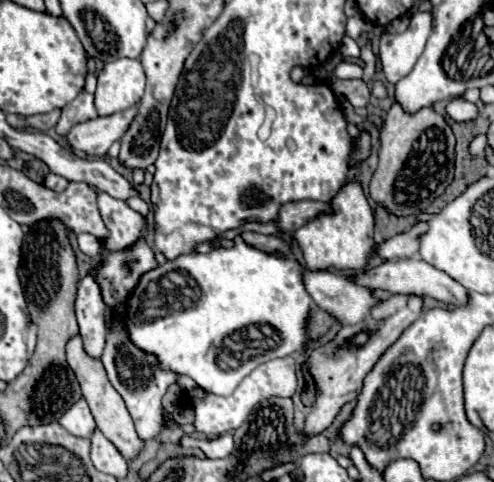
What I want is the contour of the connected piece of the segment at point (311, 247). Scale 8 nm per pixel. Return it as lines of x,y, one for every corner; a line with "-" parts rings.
346,181
344,189
340,189
340,193
336,193
328,205
332,213
320,213
320,217
314,217
308,221
308,225
302,225
298,231
294,231
294,239
304,253
308,269
324,271
328,267
334,267
342,271
362,271
370,261
370,253
374,249
374,217
360,181

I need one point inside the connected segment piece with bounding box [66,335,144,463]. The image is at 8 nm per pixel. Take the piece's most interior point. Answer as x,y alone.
110,413

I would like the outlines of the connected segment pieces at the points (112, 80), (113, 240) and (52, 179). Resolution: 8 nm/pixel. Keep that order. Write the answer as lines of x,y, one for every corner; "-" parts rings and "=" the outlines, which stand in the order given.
116,59
102,67
98,73
96,109
98,115
112,115
130,109
144,95
144,69
138,59
=
100,193
98,207
110,231
102,243
104,247
112,251
130,249
140,237
146,237
146,219
134,209
130,209
126,201
114,199
108,193
=
48,173
48,177
44,179
44,185
52,191
64,191
66,189
66,179
60,177
60,175
54,175
54,173

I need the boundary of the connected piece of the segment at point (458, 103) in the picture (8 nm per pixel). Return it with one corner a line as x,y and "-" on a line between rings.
452,99
446,105
446,113
454,121
472,121
478,115
478,109
476,109
474,103
468,103
468,101
462,101
462,99

